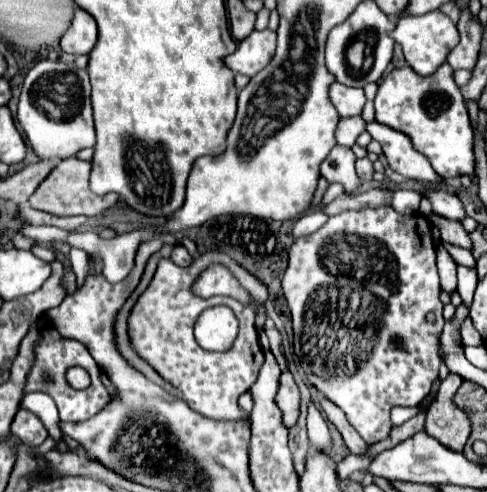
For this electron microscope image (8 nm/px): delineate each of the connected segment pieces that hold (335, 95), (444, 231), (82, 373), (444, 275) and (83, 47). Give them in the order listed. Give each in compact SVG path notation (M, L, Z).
M334 82L330 88L330 100L336 106L336 110L340 112L342 118L352 118L352 116L360 116L362 108L366 104L366 96L362 88L348 88L340 82Z
M434 212L428 214L428 220L440 230L440 236L442 236L444 242L450 242L450 244L456 244L456 246L462 246L462 248L470 250L468 234L466 234L466 230L462 228L460 222L456 222L456 220L444 220L442 216L436 216Z
M80 367L70 368L66 374L68 383L78 390L87 388L90 385L90 377L88 373Z
M444 246L436 248L436 264L440 272L440 284L450 294L456 288L456 262L452 260Z
M76 8L72 24L60 40L60 48L68 54L74 54L74 56L90 54L90 50L96 44L96 38L98 38L96 20L82 8Z

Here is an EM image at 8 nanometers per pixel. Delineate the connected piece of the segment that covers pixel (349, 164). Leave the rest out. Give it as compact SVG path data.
M334 146L332 152L326 156L326 160L322 162L322 176L328 182L344 184L346 192L354 192L360 186L360 180L354 172L354 162L356 156L352 154L350 148Z

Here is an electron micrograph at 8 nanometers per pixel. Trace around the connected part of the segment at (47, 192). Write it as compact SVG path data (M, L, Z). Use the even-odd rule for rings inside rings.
M66 158L36 188L36 192L30 198L30 206L36 208L36 210L54 214L54 216L78 216L78 214L96 216L96 214L104 212L106 208L110 208L110 206L114 206L118 202L120 196L116 196L116 194L96 196L88 188L88 180L90 180L90 162L88 160L80 160L80 158Z

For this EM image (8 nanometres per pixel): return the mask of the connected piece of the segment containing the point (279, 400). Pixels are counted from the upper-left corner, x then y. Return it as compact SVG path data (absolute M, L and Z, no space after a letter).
M289 371L282 372L280 384L278 394L276 395L276 403L280 410L282 410L286 428L290 428L296 422L298 414L300 414L300 410L298 410L298 406L300 406L300 392Z

